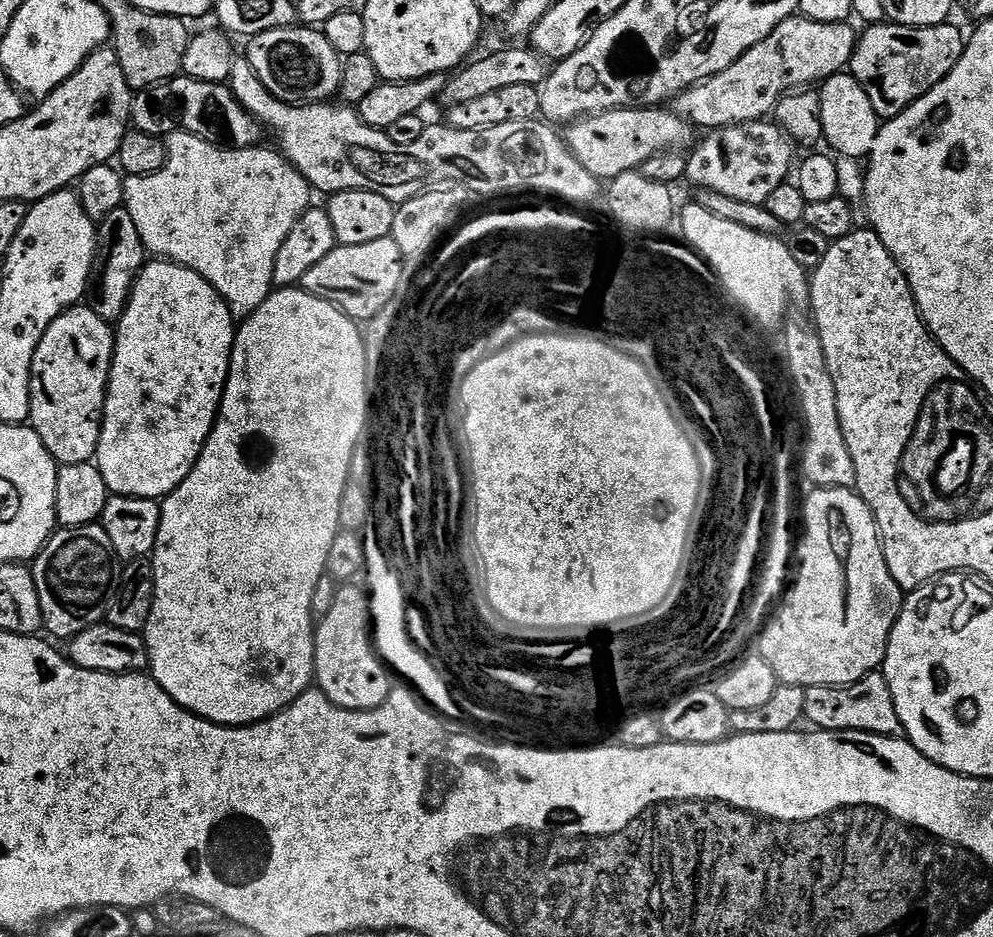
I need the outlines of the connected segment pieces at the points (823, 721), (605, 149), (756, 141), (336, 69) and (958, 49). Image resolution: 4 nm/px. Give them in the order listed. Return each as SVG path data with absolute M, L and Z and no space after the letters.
M877 670L853 684L814 686L805 688L806 710L804 720L813 729L825 732L869 732L875 736L904 736L904 727L894 710L894 698L883 671Z
M653 106L651 108L612 108L609 112L597 112L590 116L582 116L573 120L566 128L566 143L568 149L594 174L601 182L611 182L618 174L639 170L647 159L667 152L668 149L679 149L688 140L690 126L682 118L678 118L667 107Z
M771 119L751 120L725 128L713 128L705 136L708 137L686 156L683 179L692 183L693 189L705 188L738 202L763 206L766 198L770 198L771 192L785 184L793 171L794 141Z
M312 26L266 30L247 41L246 59L258 74L262 86L285 104L318 104L337 95L346 71L342 58L326 42L323 31Z
M885 22L867 25L865 32L859 33L850 74L866 90L866 98L870 98L877 116L891 118L902 114L954 70L966 43L965 33L960 33L954 24L915 28Z

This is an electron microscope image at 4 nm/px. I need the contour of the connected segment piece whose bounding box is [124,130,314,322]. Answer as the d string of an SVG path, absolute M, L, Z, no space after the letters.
M173 130L167 133L166 147L168 160L162 170L149 176L124 176L124 207L130 218L134 218L145 253L173 260L202 274L202 278L218 290L232 319L243 322L272 295L274 258L278 258L282 242L286 242L290 230L294 230L294 222L298 222L313 203L313 189L286 157L265 146L225 148L189 132Z

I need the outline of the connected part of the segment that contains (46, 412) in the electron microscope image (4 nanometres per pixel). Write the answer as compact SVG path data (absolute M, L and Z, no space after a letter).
M87 306L68 308L42 334L38 350L32 359L30 378L30 426L42 438L46 450L55 458L57 465L86 464L96 455L100 424L104 420L104 399L108 393L108 375L112 369L112 355L116 349L114 328L109 321L98 318Z

